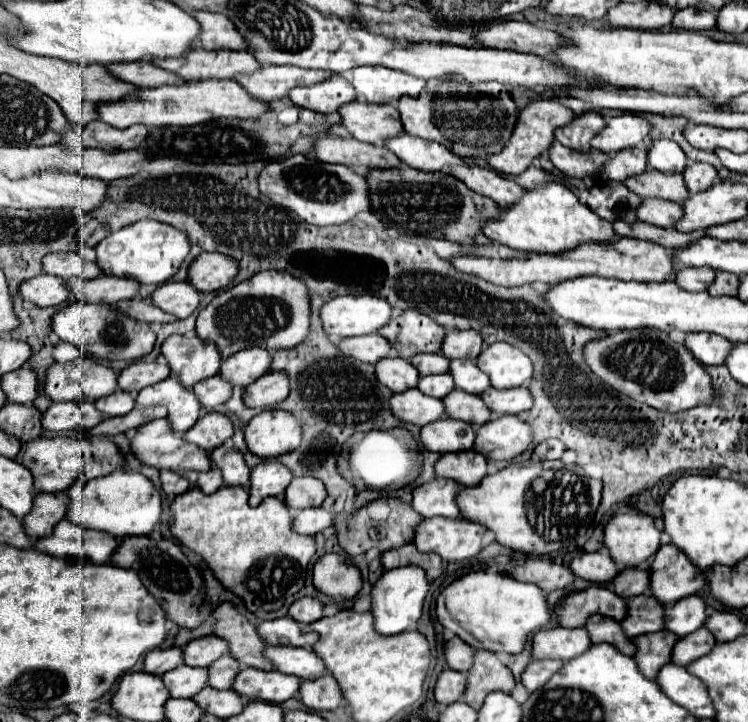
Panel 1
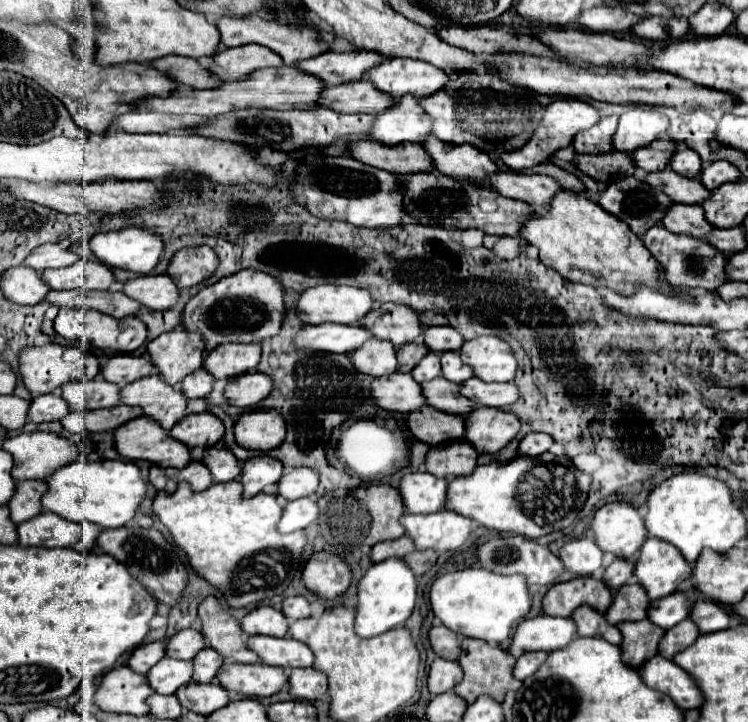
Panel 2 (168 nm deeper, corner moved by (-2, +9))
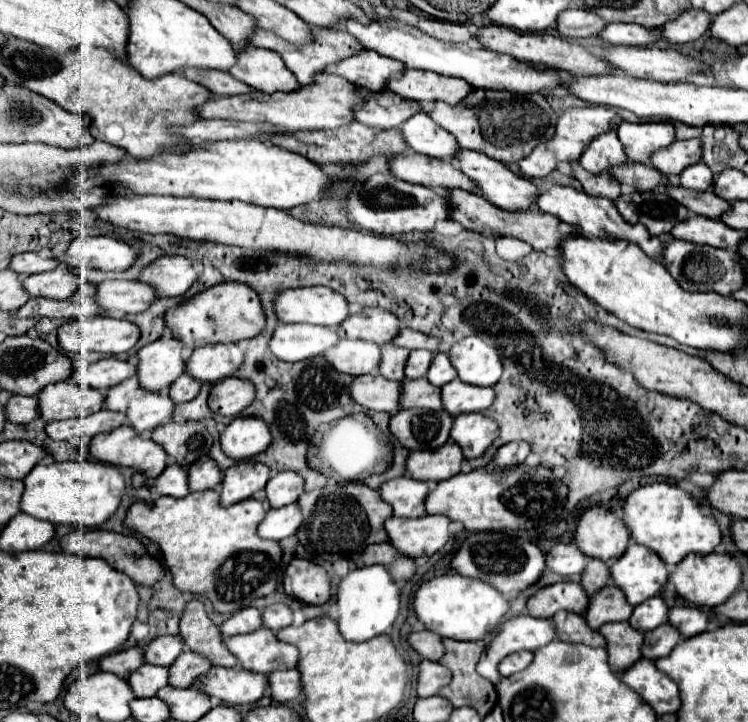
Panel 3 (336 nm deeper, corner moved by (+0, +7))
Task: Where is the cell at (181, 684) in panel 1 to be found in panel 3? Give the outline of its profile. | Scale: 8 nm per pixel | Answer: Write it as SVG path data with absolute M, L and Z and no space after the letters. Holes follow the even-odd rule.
M146 663L128 677L128 683L136 697L154 697L162 687L168 685L168 667Z

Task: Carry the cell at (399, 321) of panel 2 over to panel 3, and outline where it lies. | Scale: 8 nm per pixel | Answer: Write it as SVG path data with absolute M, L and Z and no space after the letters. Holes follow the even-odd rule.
M366 307L356 315L350 315L340 325L340 335L344 339L366 339L378 345L390 343L400 333L400 321L394 313L380 307Z

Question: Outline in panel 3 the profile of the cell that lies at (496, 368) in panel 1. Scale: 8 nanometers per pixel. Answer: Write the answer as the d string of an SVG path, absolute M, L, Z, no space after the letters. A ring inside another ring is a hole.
M466 337L458 341L448 357L458 369L458 379L470 385L492 387L502 377L502 361L494 347L486 345L480 337Z

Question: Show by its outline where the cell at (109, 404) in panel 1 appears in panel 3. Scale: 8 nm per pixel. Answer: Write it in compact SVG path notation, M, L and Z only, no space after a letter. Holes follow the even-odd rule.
M60 381L44 387L38 395L40 417L50 423L70 417L86 417L104 407L104 393L92 387L82 387L76 381Z

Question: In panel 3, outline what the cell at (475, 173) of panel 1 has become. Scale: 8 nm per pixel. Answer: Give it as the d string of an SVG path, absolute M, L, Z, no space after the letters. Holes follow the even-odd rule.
M552 185L552 187L548 187L546 191L538 193L538 195L534 197L534 203L538 205L540 211L550 213L550 215L556 215L556 217L562 219L564 223L570 223L570 225L582 229L584 235L608 235L608 237L612 235L612 237L616 237L616 239L628 239L628 241L634 241L636 245L640 245L642 251L644 251L646 255L654 257L654 259L660 259L660 255L662 255L662 253L660 253L660 251L662 251L660 239L654 237L654 235L650 235L650 233L646 231L646 227L640 225L640 223L628 225L628 223L620 217L620 213L616 211L616 207L614 207L614 203L612 203L610 199L598 199L598 197L592 197L592 195L584 193L584 191L576 191L576 189L572 189L572 187Z

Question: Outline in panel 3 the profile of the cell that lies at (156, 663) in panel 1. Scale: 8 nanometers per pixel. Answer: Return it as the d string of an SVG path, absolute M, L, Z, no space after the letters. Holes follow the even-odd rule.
M140 647L112 653L100 661L102 671L110 671L122 679L128 679L128 675L132 675L132 671L136 671L142 665L144 665L144 651Z

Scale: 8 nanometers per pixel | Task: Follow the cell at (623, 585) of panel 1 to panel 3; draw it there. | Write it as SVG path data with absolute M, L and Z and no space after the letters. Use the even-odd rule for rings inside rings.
M590 559L588 567L584 569L584 575L582 575L582 587L588 591L588 595L596 595L596 591L606 587L608 581L610 581L608 565L600 559Z

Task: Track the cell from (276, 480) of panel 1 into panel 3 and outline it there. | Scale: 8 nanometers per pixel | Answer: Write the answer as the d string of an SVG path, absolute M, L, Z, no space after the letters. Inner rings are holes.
M238 461L224 473L222 489L220 489L220 503L232 505L242 499L254 497L260 489L266 487L270 479L270 467L256 461Z

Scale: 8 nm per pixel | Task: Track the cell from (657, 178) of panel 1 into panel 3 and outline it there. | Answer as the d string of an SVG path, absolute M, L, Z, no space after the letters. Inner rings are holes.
M672 181L672 185L666 185L666 191L672 199L680 201L692 213L708 215L710 219L720 219L720 215L730 209L730 203L720 199L712 191L688 191L686 187L680 187L678 181Z

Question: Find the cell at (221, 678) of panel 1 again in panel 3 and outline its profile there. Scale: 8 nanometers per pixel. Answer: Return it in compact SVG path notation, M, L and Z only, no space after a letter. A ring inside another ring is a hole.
M184 651L170 665L170 685L172 687L190 687L210 667L212 667L212 663L208 663L208 659L204 659L204 655L196 655L194 651Z

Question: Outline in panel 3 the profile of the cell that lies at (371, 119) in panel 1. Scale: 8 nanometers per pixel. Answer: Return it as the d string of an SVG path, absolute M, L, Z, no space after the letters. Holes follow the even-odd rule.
M418 111L402 125L402 135L406 145L420 155L450 159L456 151L460 151L456 139L446 129L436 125L424 111Z

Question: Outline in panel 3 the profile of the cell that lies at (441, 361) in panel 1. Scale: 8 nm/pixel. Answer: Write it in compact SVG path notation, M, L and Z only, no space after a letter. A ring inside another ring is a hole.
M386 343L380 347L382 349L382 361L380 361L380 373L386 379L402 381L404 379L404 367L408 361L410 351L404 347L396 347L392 343Z

